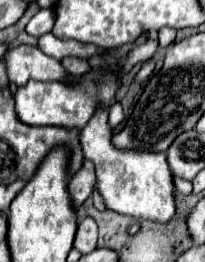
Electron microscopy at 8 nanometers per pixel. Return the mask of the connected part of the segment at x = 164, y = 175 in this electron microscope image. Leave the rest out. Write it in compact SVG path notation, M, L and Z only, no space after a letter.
M99 109L79 135L85 159L91 159L95 163L97 185L107 209L157 223L171 221L171 217L175 215L175 183L165 153L115 149L111 145L111 135L113 131L107 125L107 109Z

